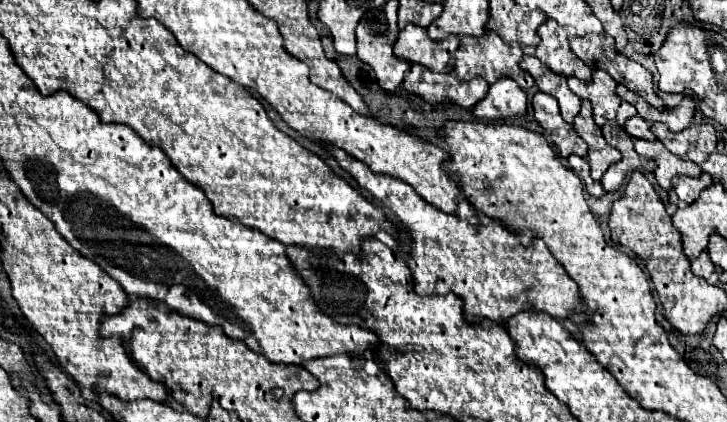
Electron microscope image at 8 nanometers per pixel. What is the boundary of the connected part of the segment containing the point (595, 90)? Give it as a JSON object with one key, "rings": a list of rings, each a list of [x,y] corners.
{"rings":[[[602,69],[594,71],[590,83],[584,83],[576,77],[568,77],[568,87],[572,89],[572,93],[592,103],[592,117],[594,123],[600,127],[610,119],[624,127],[626,119],[636,115],[636,109],[616,95],[616,85],[618,83]]]}

